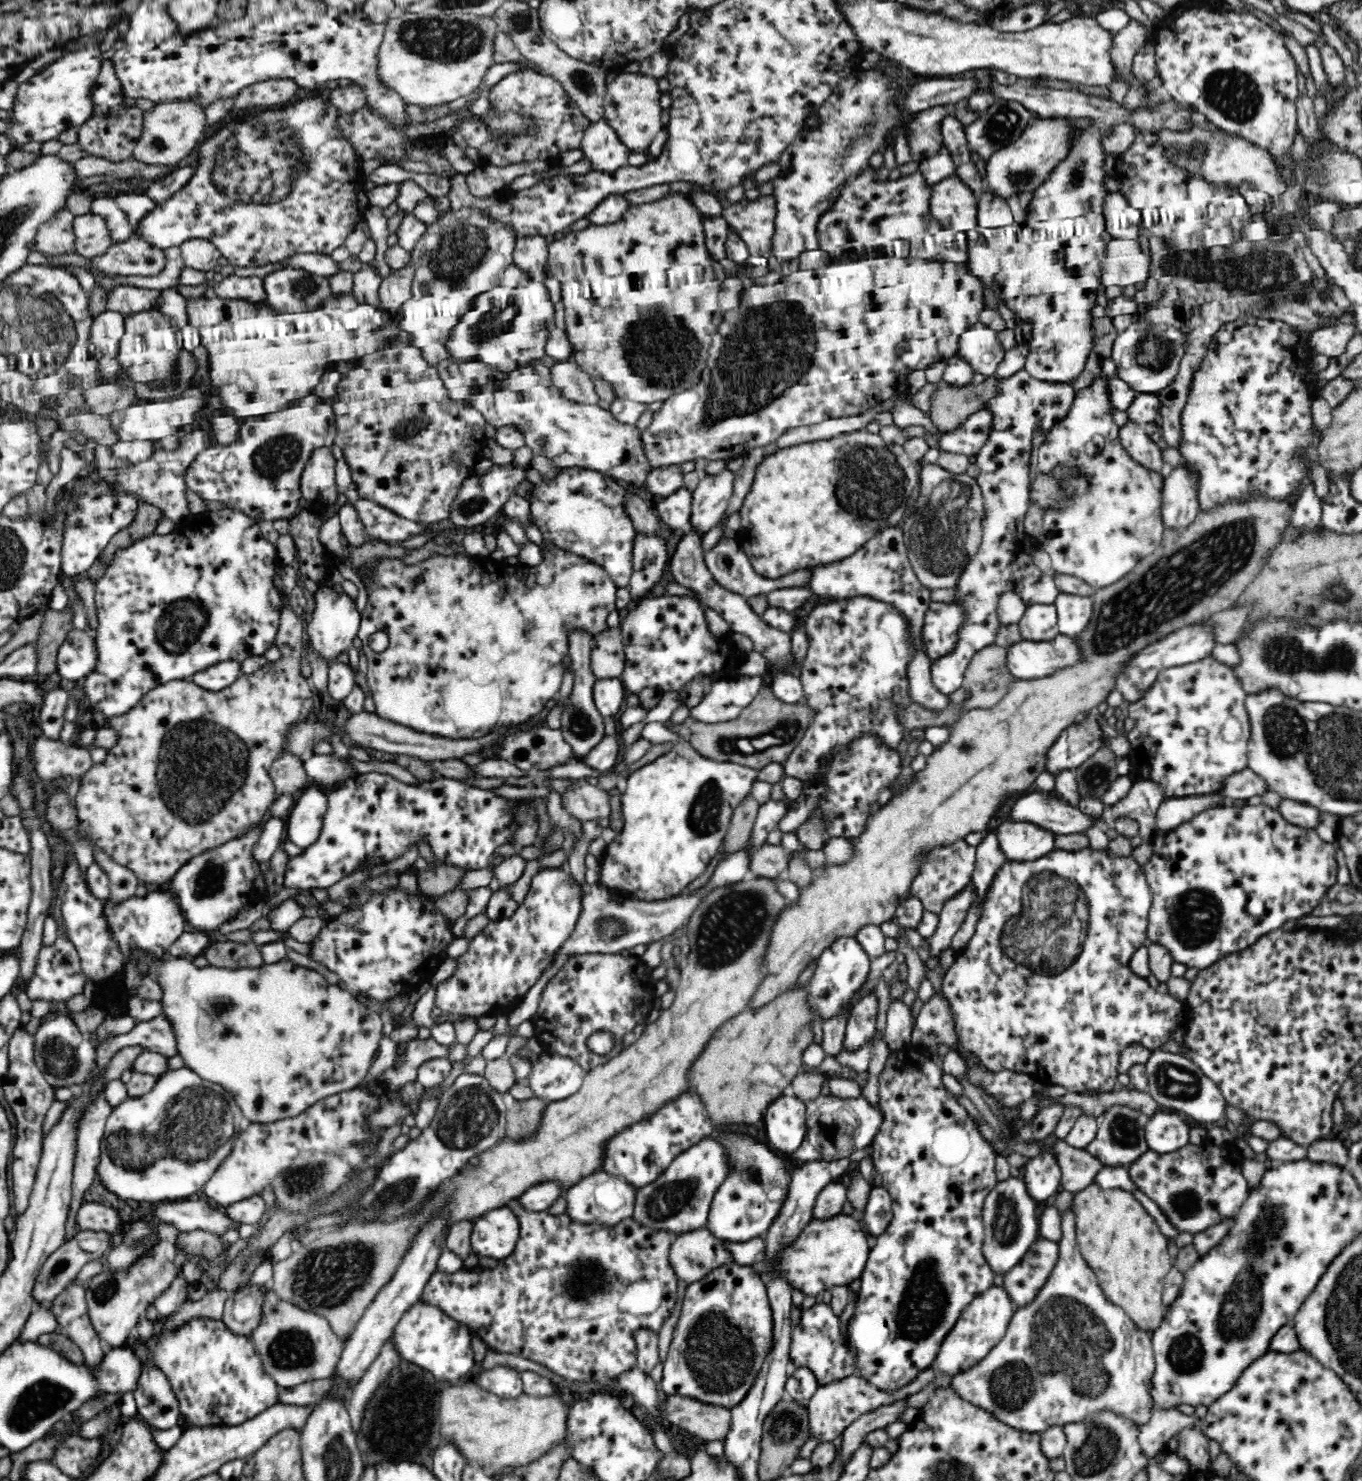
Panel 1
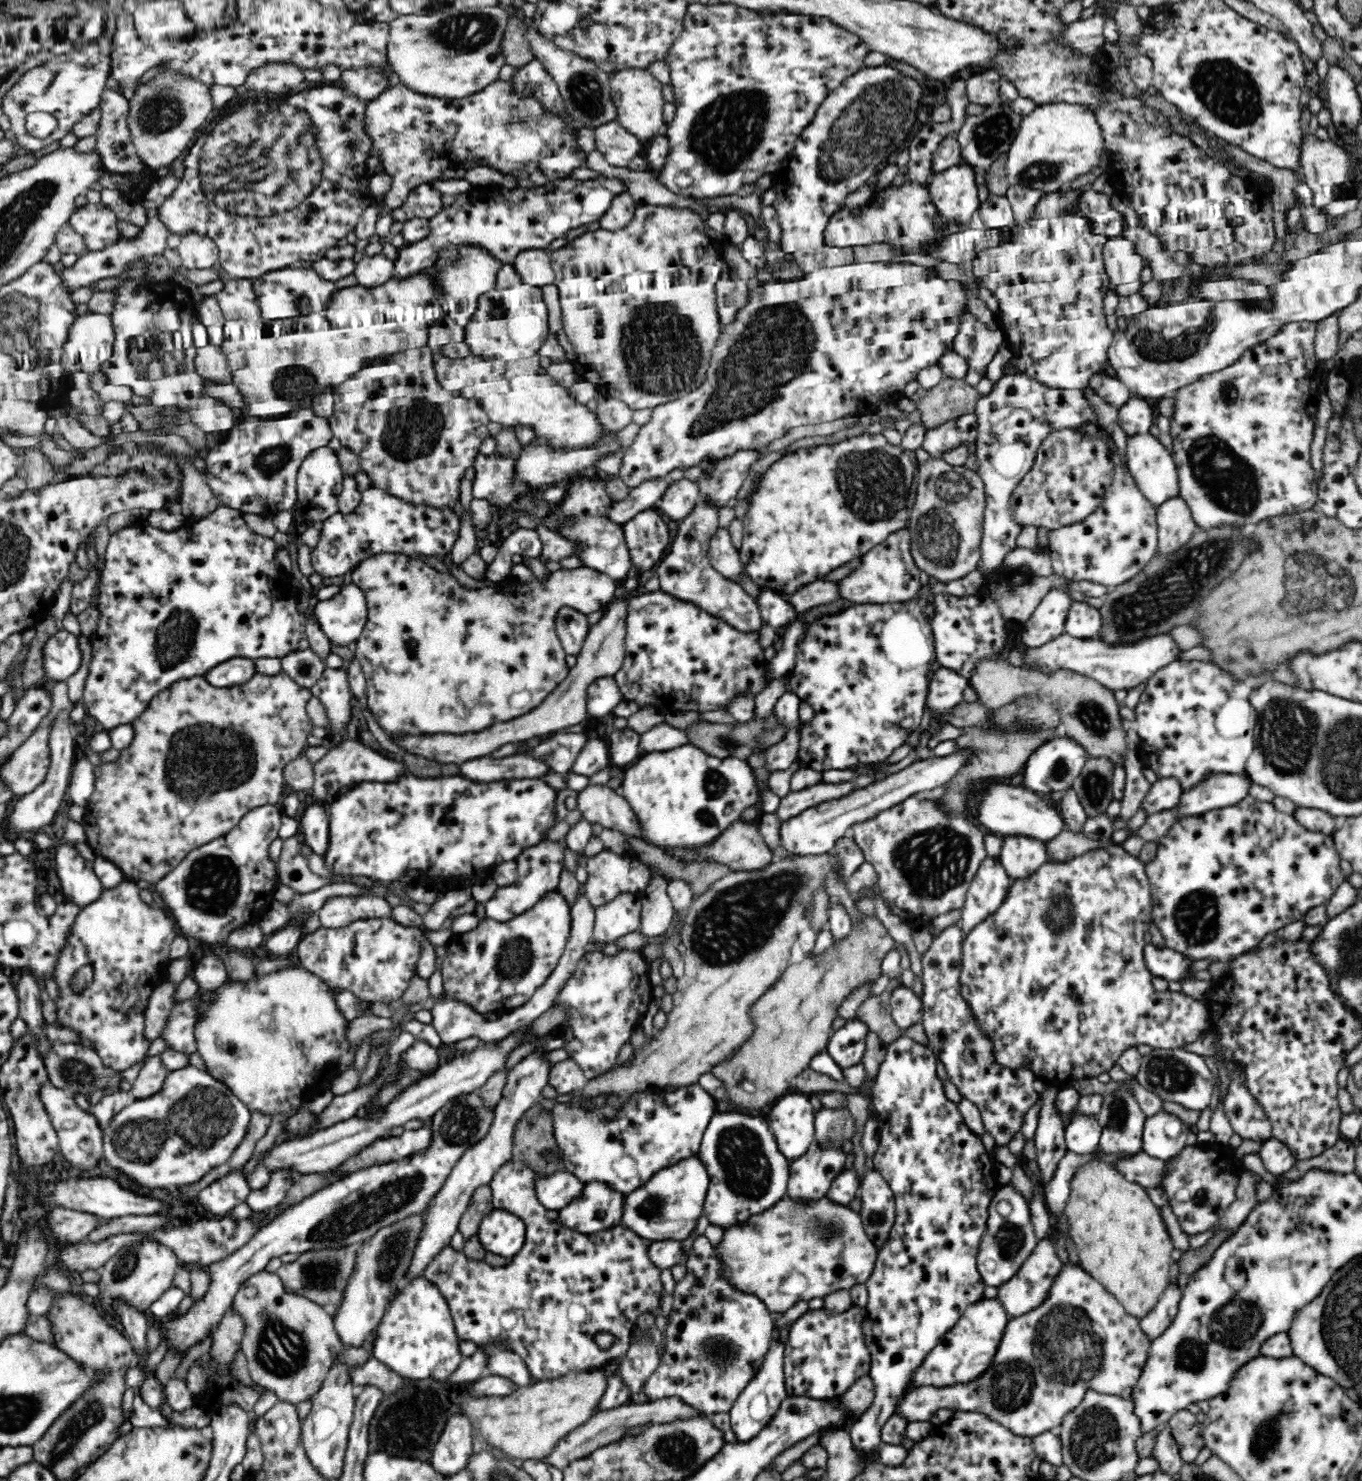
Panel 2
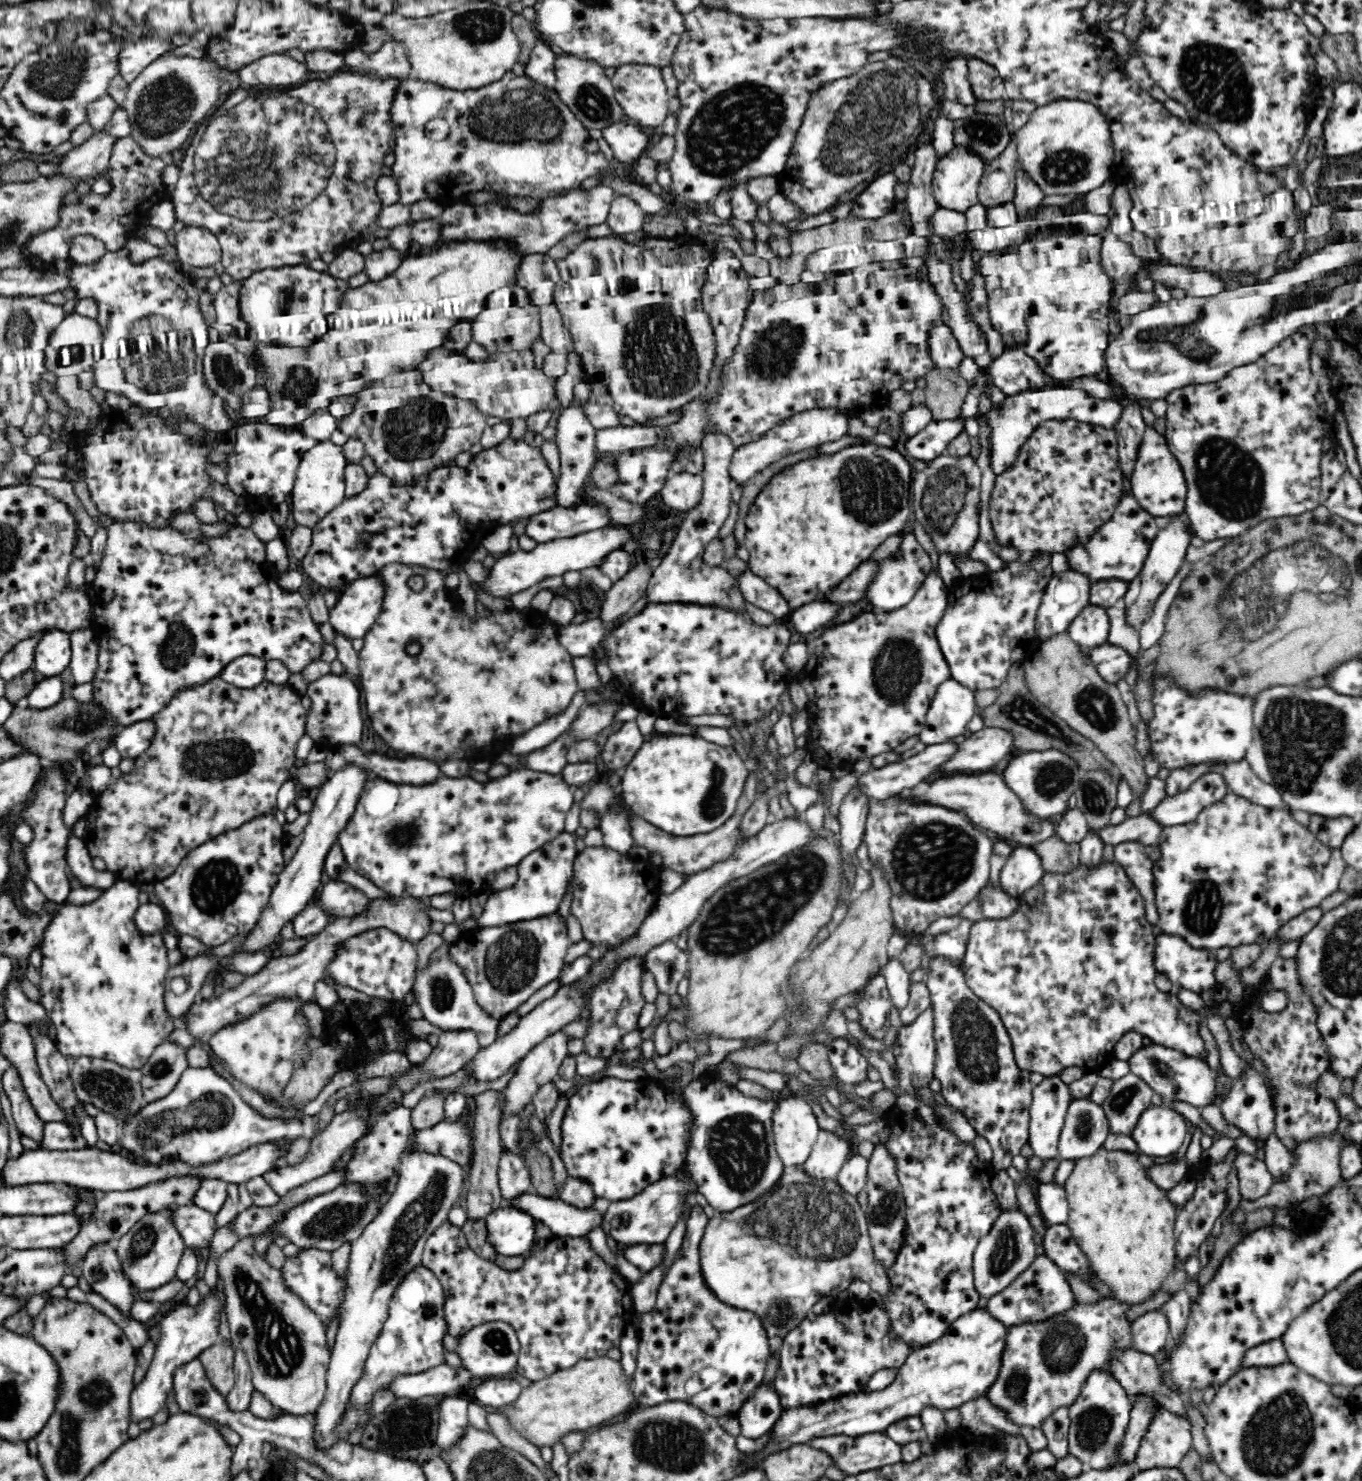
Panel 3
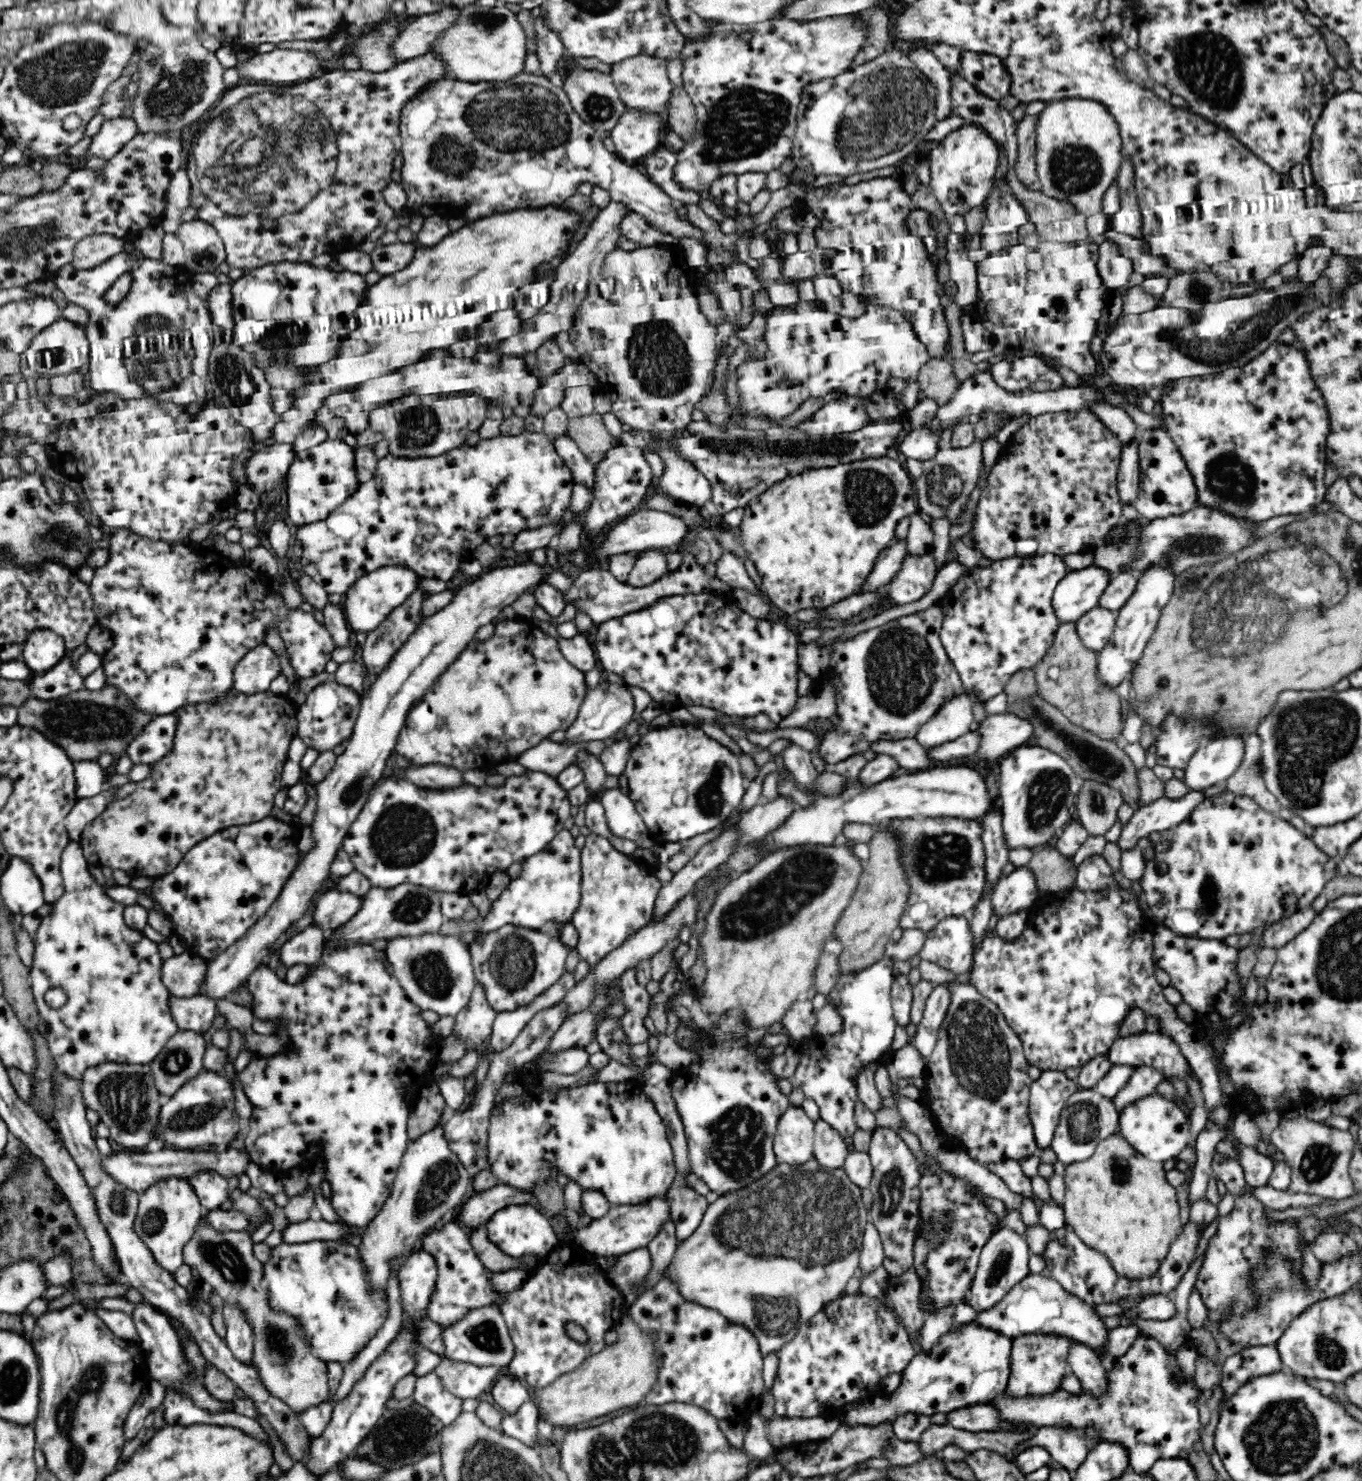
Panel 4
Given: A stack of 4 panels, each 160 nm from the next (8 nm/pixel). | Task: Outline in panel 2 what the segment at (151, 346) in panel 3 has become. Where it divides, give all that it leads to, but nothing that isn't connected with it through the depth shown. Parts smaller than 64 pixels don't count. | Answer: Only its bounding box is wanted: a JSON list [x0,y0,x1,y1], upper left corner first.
[100,259,234,433]

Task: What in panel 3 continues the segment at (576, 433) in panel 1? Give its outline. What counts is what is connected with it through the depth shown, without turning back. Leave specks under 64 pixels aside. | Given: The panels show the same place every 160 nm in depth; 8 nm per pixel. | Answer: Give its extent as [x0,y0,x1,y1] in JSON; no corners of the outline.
[415,347,561,421]

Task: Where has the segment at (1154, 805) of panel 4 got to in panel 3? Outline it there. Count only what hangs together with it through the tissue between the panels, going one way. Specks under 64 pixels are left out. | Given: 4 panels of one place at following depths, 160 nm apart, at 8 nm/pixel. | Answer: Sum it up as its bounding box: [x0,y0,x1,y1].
[1148,772,1228,828]

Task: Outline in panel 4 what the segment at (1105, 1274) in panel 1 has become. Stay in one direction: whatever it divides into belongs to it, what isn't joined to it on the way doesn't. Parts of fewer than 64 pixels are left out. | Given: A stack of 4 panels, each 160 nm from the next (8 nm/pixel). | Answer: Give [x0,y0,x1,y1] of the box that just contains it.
[1062,1135,1183,1280]

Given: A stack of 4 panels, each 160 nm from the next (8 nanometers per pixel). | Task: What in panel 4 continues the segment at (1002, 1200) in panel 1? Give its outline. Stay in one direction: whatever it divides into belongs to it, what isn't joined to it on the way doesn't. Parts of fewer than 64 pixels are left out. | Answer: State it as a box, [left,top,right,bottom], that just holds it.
[965,1228,1030,1313]

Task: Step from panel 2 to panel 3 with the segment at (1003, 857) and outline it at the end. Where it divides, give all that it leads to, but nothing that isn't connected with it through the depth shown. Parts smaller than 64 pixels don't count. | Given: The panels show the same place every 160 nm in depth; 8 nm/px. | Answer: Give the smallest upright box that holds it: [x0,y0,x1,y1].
[999,845,1043,898]

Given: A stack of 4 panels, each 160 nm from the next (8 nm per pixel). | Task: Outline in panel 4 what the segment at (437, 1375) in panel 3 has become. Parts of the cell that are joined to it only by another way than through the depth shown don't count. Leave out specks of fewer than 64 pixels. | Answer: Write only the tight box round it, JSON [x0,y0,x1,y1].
[434,1359,502,1400]

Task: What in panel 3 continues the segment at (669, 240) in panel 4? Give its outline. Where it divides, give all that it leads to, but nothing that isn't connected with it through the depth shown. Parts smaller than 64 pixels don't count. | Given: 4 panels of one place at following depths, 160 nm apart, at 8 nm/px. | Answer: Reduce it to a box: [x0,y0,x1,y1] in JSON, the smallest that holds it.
[608,195,644,235]

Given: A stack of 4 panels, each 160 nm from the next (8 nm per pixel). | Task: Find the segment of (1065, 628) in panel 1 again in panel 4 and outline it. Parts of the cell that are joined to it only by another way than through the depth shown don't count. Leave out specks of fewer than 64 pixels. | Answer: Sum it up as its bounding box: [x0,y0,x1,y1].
[1076,608,1119,653]

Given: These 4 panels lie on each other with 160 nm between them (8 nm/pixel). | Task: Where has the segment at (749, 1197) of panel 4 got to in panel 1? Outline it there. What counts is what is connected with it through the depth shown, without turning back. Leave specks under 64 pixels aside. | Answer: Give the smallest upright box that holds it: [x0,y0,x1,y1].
[752,1213,870,1297]

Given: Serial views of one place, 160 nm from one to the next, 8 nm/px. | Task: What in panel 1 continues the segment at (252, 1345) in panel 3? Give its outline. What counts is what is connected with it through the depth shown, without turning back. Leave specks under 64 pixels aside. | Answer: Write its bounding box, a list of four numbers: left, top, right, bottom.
[249,1285,346,1389]

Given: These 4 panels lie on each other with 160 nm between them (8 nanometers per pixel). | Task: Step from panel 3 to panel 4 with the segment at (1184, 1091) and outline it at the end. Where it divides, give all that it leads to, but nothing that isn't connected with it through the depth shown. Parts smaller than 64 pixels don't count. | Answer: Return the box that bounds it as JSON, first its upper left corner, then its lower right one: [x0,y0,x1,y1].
[1108,1029,1191,1083]

